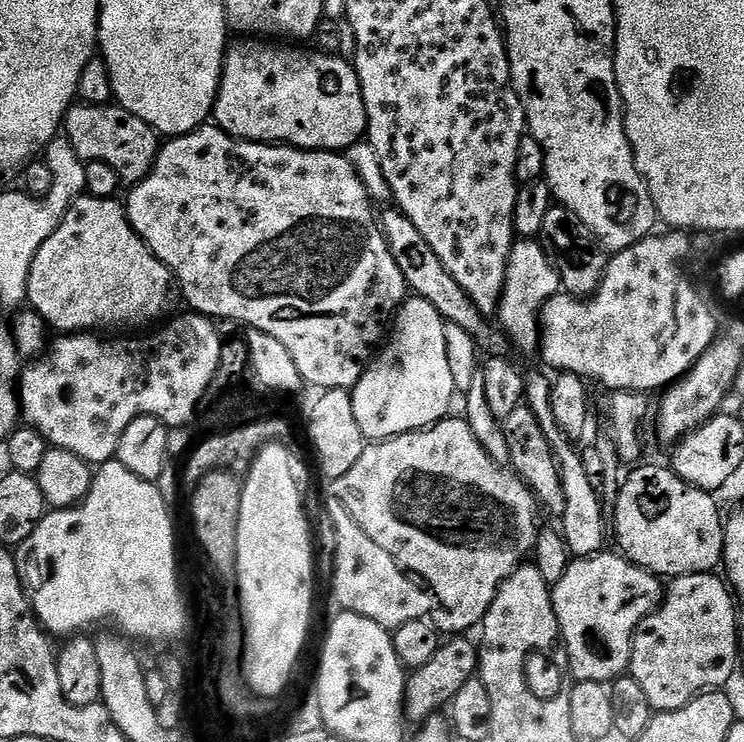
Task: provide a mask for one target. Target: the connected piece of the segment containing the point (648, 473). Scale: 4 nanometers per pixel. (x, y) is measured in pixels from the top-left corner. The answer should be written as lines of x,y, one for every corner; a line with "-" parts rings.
643,464
633,467
623,477
620,492
616,495
614,507
616,507
617,546
615,547
630,563
661,578
675,578
703,572
715,573
724,559
725,521
725,517
720,516
722,508
715,495
690,486
685,480
678,478
678,474
672,471
671,467

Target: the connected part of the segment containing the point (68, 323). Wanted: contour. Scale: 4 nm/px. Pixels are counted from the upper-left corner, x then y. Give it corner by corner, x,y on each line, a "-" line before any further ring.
82,194
80,197
68,207
68,212
62,218
62,222
54,230
54,234
50,234
50,238
46,238
46,242
42,242
42,246
37,250
34,262
30,266
30,278
28,279
28,299
27,303
34,311
42,317
48,324
49,329
55,330
60,334
75,334
78,332
92,332
93,330
104,330
100,328
136,328
132,330
140,330
143,324
148,324
151,320
156,320
168,308
168,299
172,296
172,288
174,292
174,277
161,260
144,245
144,240
135,232
128,221
128,214
123,203
119,204
119,199
98,198

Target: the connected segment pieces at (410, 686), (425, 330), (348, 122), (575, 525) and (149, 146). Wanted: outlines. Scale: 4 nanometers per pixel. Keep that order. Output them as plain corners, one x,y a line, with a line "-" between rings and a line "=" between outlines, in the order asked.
456,634
445,639
434,658
430,658
426,666
415,669
407,677
404,685
404,715
409,725
423,725
431,716
443,713
451,705
454,694
462,690
462,685
477,675
480,667
480,649
475,643
471,644
468,638
467,635
=
415,294
409,295
396,311
386,343
379,349
355,388
351,389
354,418
358,418
358,426
369,441
381,442
407,432
421,432
449,415
448,407
452,404
456,387
450,374
450,361
446,359
445,323
438,310
426,302
426,298
=
240,38
235,42
227,45
224,53
224,69
220,75
220,88
216,91
216,106
214,109
214,123
216,127
237,140
255,140
257,142
267,142
269,144
283,144
293,148
307,148
309,150
319,150
321,152
338,152
343,153
345,150
352,148
353,145
361,143
365,139
368,130
368,119
366,118
366,102
362,98
362,86
356,73
355,67
345,57
335,54
328,55
319,50
312,52
303,52
303,47
288,46
292,48
275,48
275,43
265,42
260,38
=
529,375
526,380
526,406
534,410
538,418
538,426
542,426
542,434
552,443
552,453
556,459
556,465
560,468
562,478
562,490
566,493
566,510
559,517
558,528
562,533
569,553
573,557
593,556
605,551
606,528
604,526
604,508
601,493
591,484
590,477
586,475
586,469
582,467
581,449
558,426
554,419
554,410
550,410
550,390
552,380
544,376
=
73,103
64,115
62,132
74,146
80,160
106,162
106,166
111,166
125,185
131,186
151,174
162,140
149,124
136,116
135,111
128,109
127,112
118,104

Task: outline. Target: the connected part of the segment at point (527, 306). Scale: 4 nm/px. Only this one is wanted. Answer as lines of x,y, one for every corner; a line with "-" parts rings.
520,238
515,241
508,255
504,289
500,295
498,324
509,345
528,356
540,351
540,311
552,296
561,291
560,275
550,262
544,245
536,238

